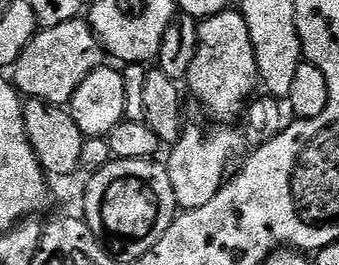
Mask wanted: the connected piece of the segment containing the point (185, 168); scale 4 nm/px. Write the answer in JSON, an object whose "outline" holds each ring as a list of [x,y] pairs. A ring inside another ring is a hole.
{"outline":[[[184,125],[183,135],[170,147],[171,159],[166,159],[169,184],[173,184],[173,196],[180,211],[196,210],[209,204],[225,181],[227,161],[243,146],[243,138],[235,128],[215,128],[207,135],[199,126]]]}

